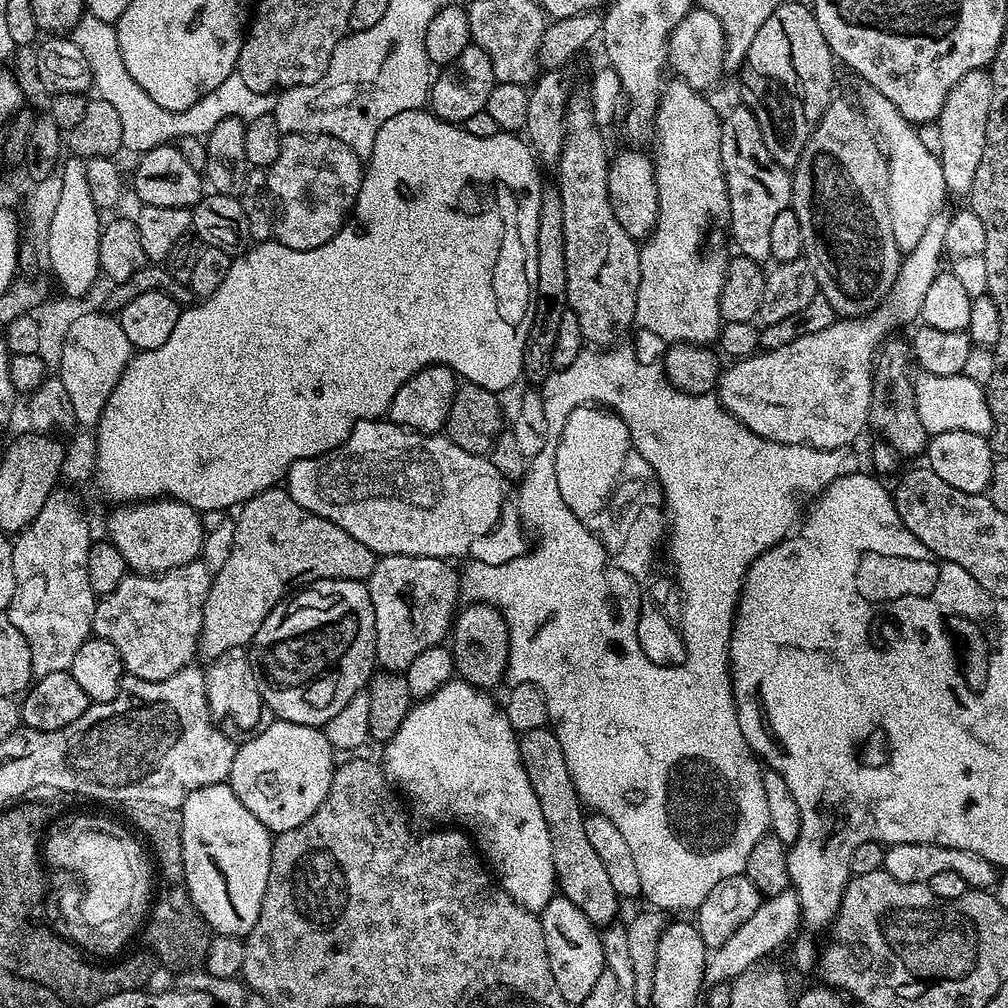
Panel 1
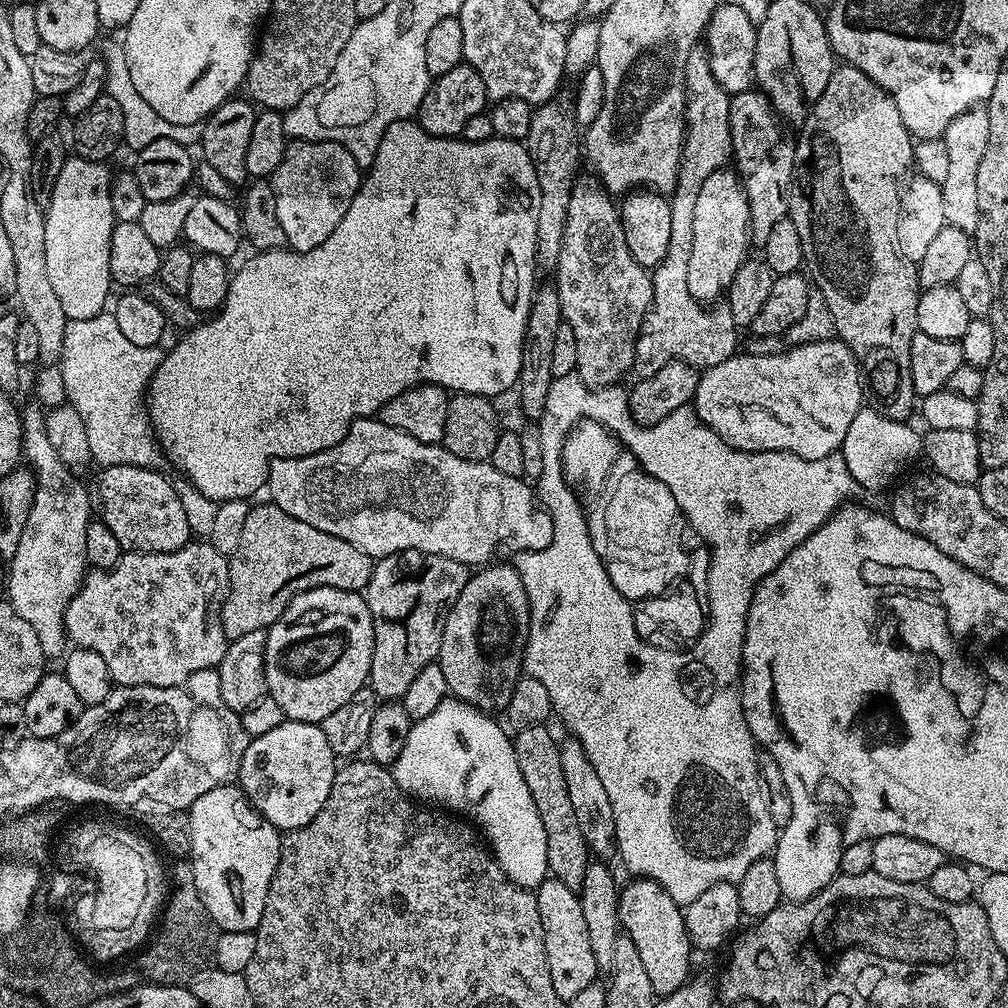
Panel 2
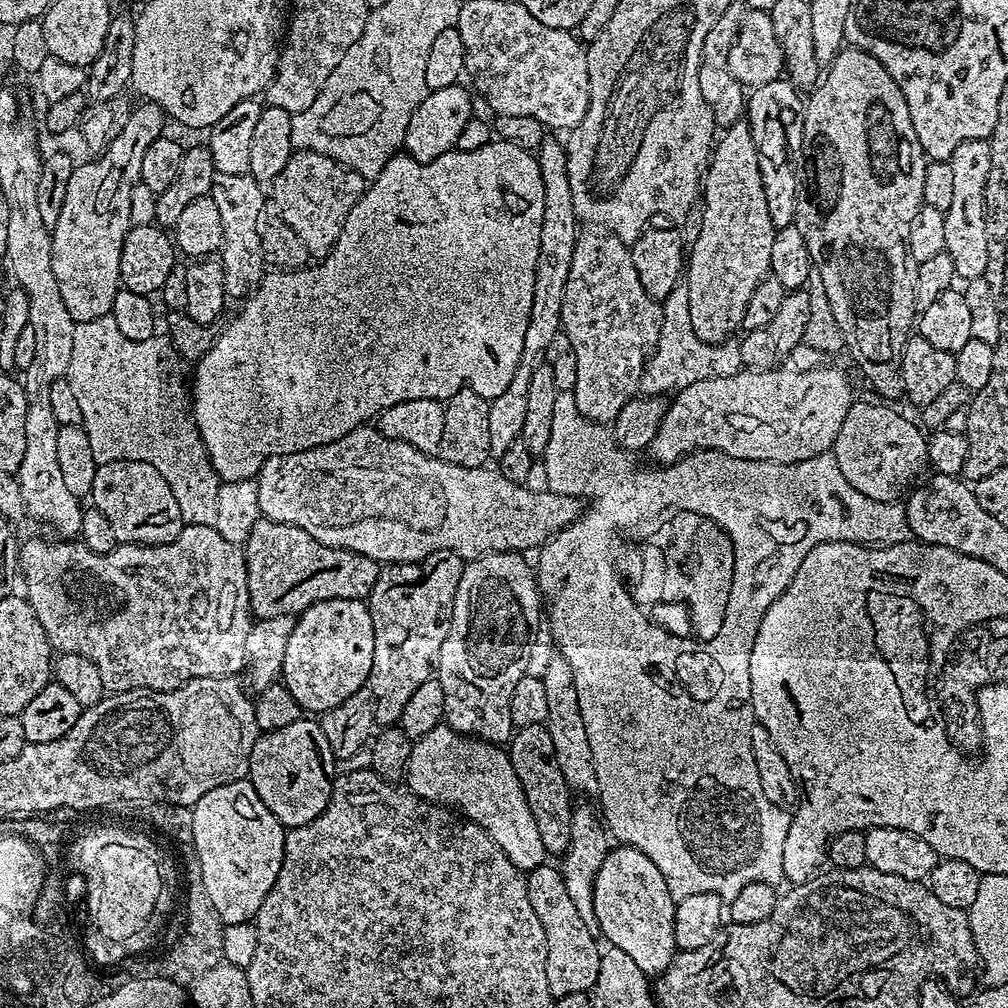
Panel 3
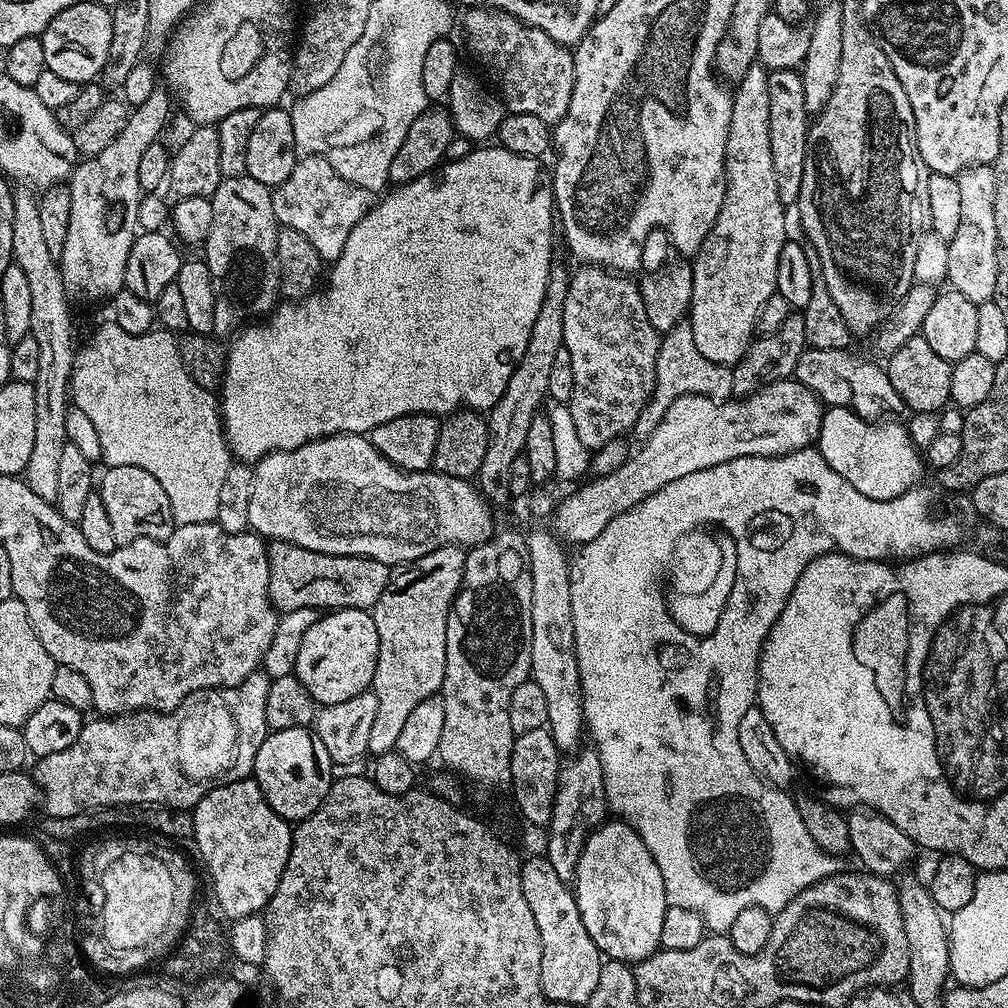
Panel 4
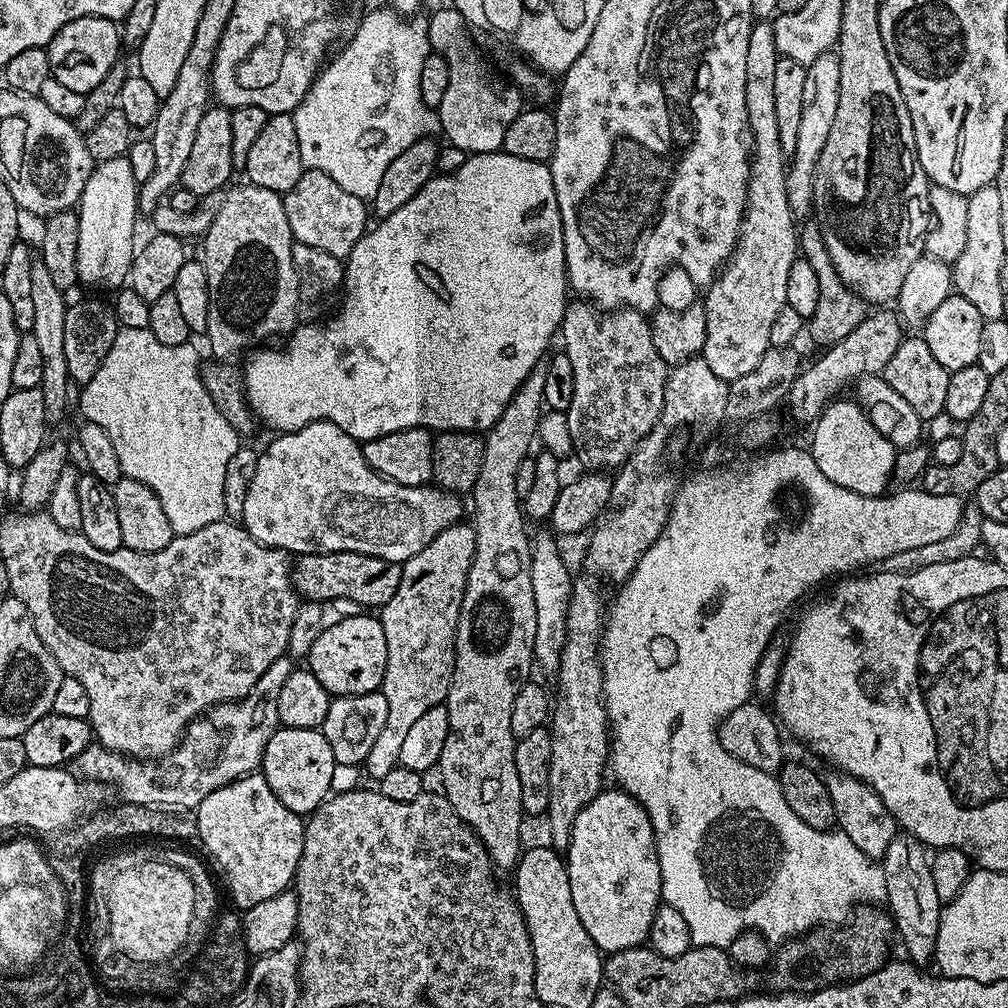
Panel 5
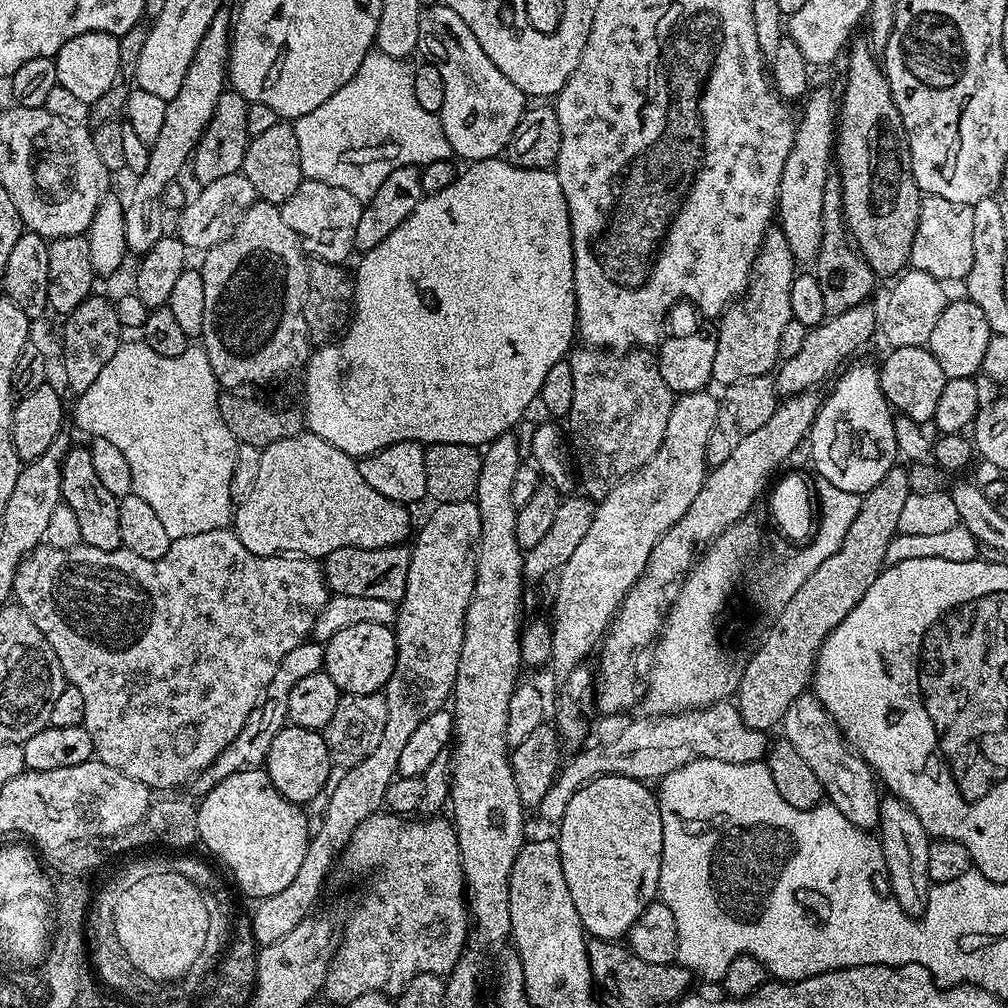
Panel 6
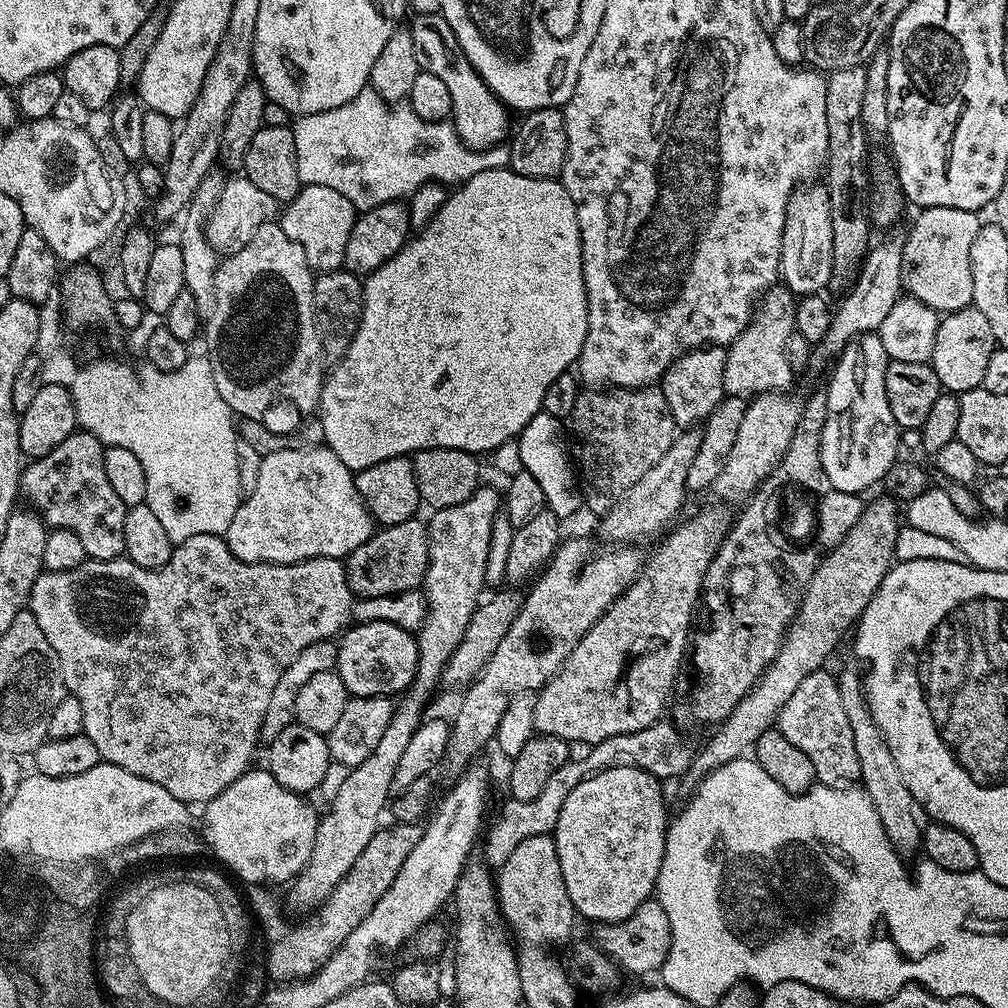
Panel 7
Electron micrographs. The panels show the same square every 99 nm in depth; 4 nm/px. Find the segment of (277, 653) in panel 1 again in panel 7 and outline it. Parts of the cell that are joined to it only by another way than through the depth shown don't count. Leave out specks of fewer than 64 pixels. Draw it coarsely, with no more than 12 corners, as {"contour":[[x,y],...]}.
{"contour":[[353,623],[334,671],[349,697],[392,698],[412,684],[415,635]]}

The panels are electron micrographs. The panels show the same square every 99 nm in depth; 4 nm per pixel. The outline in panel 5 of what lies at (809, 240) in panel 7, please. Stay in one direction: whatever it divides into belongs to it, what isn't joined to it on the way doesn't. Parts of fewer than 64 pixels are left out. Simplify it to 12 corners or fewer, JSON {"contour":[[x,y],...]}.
{"contour":[[840,57],[806,67],[786,168],[792,215],[813,211],[818,156],[838,110]]}

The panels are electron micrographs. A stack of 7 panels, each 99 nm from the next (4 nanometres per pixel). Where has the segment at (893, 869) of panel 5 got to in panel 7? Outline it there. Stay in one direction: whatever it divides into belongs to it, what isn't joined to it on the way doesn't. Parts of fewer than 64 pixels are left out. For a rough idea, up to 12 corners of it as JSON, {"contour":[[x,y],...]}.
{"contour":[[839,673],[859,783],[901,854],[922,844],[918,805],[864,699],[861,673]]}

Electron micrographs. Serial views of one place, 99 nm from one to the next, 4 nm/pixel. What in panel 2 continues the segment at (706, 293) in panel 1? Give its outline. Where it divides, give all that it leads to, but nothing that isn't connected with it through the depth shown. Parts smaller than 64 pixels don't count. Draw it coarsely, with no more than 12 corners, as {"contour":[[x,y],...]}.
{"contour":[[707,51],[684,71],[670,250],[651,273],[635,371],[737,355],[727,303],[690,294],[694,205],[729,163],[730,93]]}

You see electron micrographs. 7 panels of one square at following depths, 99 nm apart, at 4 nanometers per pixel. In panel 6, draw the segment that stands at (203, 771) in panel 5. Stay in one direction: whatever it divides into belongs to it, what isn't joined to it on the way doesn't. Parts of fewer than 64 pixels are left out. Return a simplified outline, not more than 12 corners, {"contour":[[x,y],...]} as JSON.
{"contour":[[324,645],[294,646],[278,666],[271,698],[191,781],[209,792],[230,774],[264,768],[288,720],[294,682],[323,667]]}

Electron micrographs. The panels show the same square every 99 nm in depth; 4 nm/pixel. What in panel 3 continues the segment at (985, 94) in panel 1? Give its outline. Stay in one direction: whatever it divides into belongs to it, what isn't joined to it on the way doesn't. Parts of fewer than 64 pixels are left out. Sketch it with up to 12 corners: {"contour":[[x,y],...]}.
{"contour":[[988,140],[948,161],[944,251],[961,281],[988,271]]}

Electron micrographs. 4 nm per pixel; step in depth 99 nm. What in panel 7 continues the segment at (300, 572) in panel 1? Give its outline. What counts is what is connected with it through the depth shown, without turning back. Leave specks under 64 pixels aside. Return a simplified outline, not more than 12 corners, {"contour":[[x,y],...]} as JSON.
{"contour":[[420,518],[373,531],[344,560],[353,597],[417,591],[428,569]]}

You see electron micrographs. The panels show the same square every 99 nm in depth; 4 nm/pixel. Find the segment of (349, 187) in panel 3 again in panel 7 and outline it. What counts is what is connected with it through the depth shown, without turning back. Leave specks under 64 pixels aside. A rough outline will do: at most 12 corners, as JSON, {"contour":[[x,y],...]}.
{"contour":[[303,185],[278,223],[313,273],[344,268],[358,210],[330,186]]}

